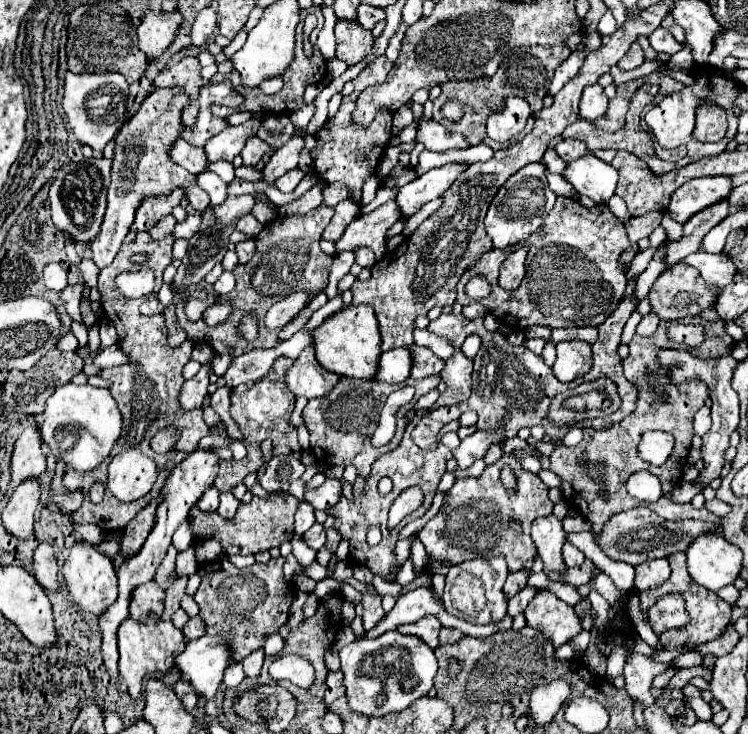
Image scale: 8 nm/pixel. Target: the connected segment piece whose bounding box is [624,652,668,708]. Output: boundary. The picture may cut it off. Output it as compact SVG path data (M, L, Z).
M630 654L628 662L624 666L624 678L626 678L626 692L632 700L642 702L642 706L646 708L648 704L654 704L654 696L650 694L650 686L652 686L652 678L660 672L664 672L668 668L668 664L660 664L654 662L650 658L646 658L644 654Z

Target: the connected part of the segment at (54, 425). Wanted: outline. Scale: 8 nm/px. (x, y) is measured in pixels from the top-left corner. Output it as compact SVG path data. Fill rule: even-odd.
M90 384L60 386L46 402L42 440L50 452L70 464L78 472L94 470L112 450L122 430L122 416L108 388L94 388Z

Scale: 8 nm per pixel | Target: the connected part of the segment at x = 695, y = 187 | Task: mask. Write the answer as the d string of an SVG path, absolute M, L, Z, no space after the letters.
M714 176L714 178L694 178L682 184L672 196L666 206L666 212L678 224L684 224L690 216L700 212L702 208L728 198L732 190L730 178Z

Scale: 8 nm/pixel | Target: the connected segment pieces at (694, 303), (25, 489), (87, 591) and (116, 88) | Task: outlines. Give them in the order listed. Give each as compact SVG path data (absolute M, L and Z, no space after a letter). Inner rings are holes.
M678 262L676 266L664 270L654 286L650 288L650 308L660 320L682 320L686 316L696 316L702 310L706 310L714 300L716 290L708 288L700 276L700 272L694 266L688 266L684 262Z
M26 480L10 496L4 512L2 524L8 534L18 540L26 540L34 532L34 510L40 504L40 482Z
M78 542L72 546L68 560L64 562L64 582L66 582L66 590L72 598L72 602L86 614L92 614L96 618L100 618L110 604L114 604L114 598L118 596L118 576L116 576L116 568L112 564L112 560L100 552L96 552L92 548L92 544L88 542Z
M66 72L62 108L66 112L68 124L82 144L92 146L98 152L104 150L104 146L112 140L112 136L128 120L132 104L134 104L134 98L132 98L132 94L128 90L128 82L122 74L116 74L116 72L106 72L106 74Z

